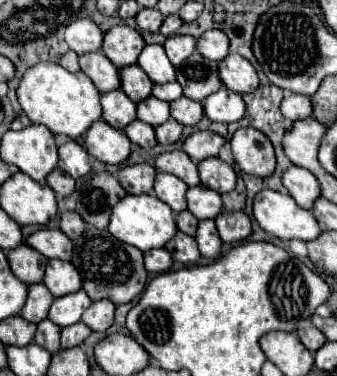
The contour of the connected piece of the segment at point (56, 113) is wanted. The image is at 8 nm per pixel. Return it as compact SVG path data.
M38 63L26 69L16 93L28 119L48 127L54 135L66 135L68 139L76 141L90 129L94 121L102 119L100 93L92 81L82 71L70 73L58 63Z

